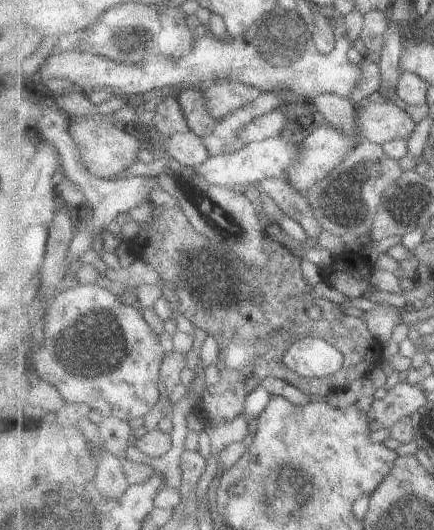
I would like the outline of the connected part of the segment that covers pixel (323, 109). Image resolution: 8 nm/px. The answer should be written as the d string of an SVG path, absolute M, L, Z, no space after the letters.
M321 94L312 103L316 104L327 125L345 132L353 131L357 108L349 98L339 94Z

